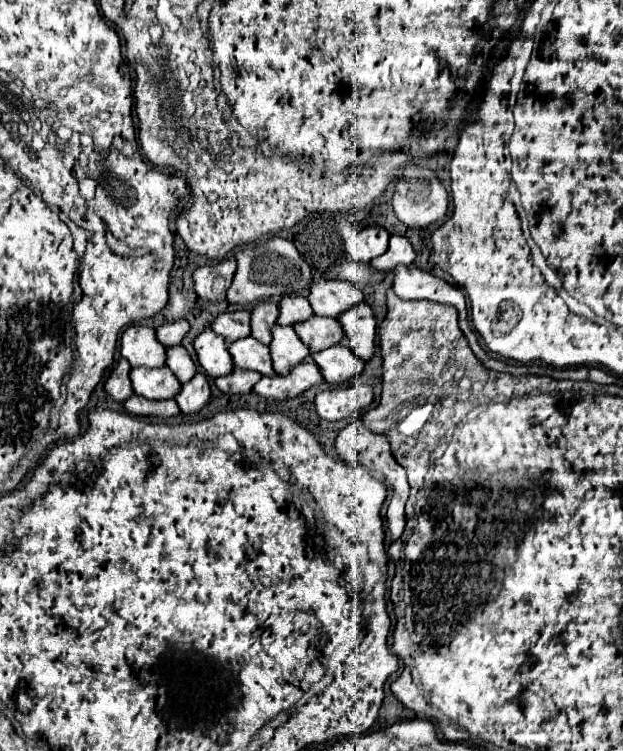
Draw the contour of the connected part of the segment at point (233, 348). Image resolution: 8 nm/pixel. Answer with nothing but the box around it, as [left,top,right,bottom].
[230,337,278,377]

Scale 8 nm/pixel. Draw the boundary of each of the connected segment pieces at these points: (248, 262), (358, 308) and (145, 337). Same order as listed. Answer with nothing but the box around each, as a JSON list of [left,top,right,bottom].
[[228,237,312,305],[338,303,378,361],[120,325,166,367]]

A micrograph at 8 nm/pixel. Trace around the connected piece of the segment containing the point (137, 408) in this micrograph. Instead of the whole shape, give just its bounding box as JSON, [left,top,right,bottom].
[124,395,180,417]

